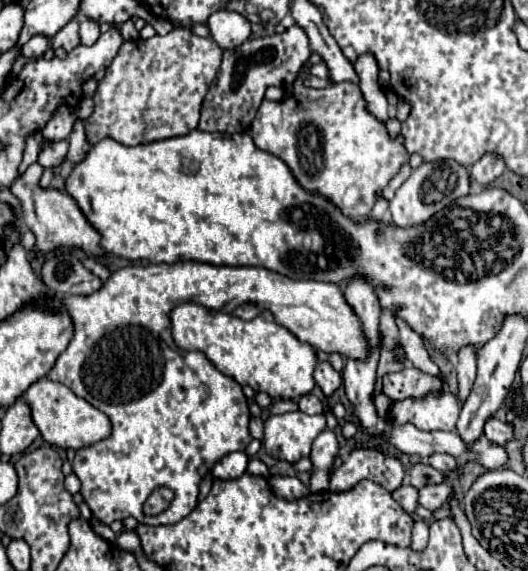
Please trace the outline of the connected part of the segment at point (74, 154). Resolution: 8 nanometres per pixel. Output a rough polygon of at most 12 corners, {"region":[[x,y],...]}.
{"region":[[81,119],[75,123],[67,159],[77,165],[87,155]]}

